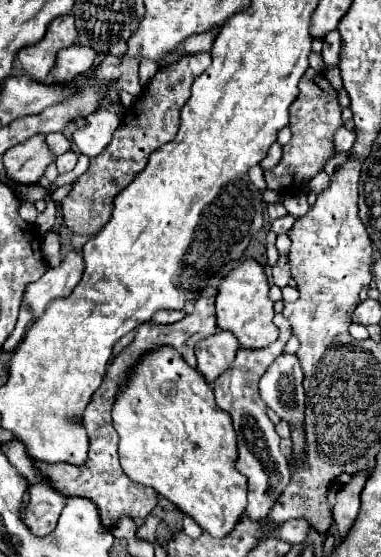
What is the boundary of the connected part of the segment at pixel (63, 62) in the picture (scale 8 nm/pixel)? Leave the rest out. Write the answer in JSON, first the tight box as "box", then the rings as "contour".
{"box":[53,44,97,80],"contour":[[[73,44],[57,54],[57,62],[53,66],[53,80],[69,80],[69,76],[77,76],[81,72],[89,72],[93,68],[93,62],[97,58],[97,52],[89,46]]]}

